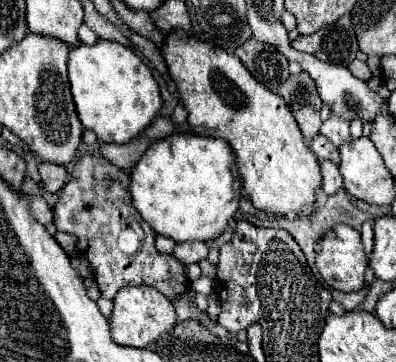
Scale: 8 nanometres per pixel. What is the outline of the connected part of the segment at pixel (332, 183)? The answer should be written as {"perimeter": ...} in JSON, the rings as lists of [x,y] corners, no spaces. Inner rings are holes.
{"perimeter":[[[322,160],[320,162],[322,166],[322,178],[324,178],[324,184],[322,184],[322,190],[332,196],[336,194],[340,188],[342,188],[342,176],[340,176],[340,170],[334,162],[328,162],[328,160]]]}

